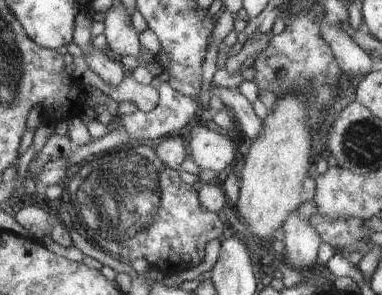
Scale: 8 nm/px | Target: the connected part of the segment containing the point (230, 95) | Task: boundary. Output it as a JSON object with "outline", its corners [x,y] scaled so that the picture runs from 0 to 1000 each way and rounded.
{"outline":[[[550,281],[545,315],[550,329],[568,325],[586,349],[592,369],[610,383],[626,454],[641,478],[686,458],[694,410],[670,390],[660,353],[639,322],[628,319],[623,298],[560,292],[558,281]]]}

